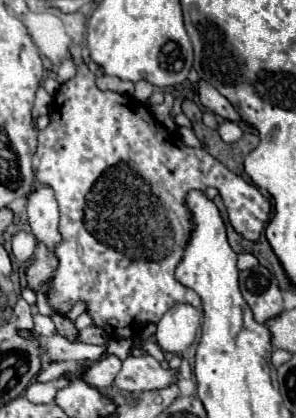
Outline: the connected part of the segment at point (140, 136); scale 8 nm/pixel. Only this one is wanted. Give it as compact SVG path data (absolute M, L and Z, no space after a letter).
M83 62L77 64L75 78L65 82L55 94L49 118L49 126L39 130L37 182L55 192L61 212L59 232L63 236L55 250L59 268L55 270L51 290L47 294L51 308L57 312L69 312L75 302L87 302L87 312L91 314L93 324L105 330L109 338L135 336L145 322L157 324L159 318L179 302L201 310L199 294L175 278L175 268L183 260L191 232L195 230L193 216L187 208L187 192L203 192L209 186L217 188L225 202L231 226L251 242L259 240L265 224L269 222L269 198L263 196L257 186L229 172L203 148L185 146L175 132L157 124L149 108L133 96L101 92L95 86L95 74L89 72Z

